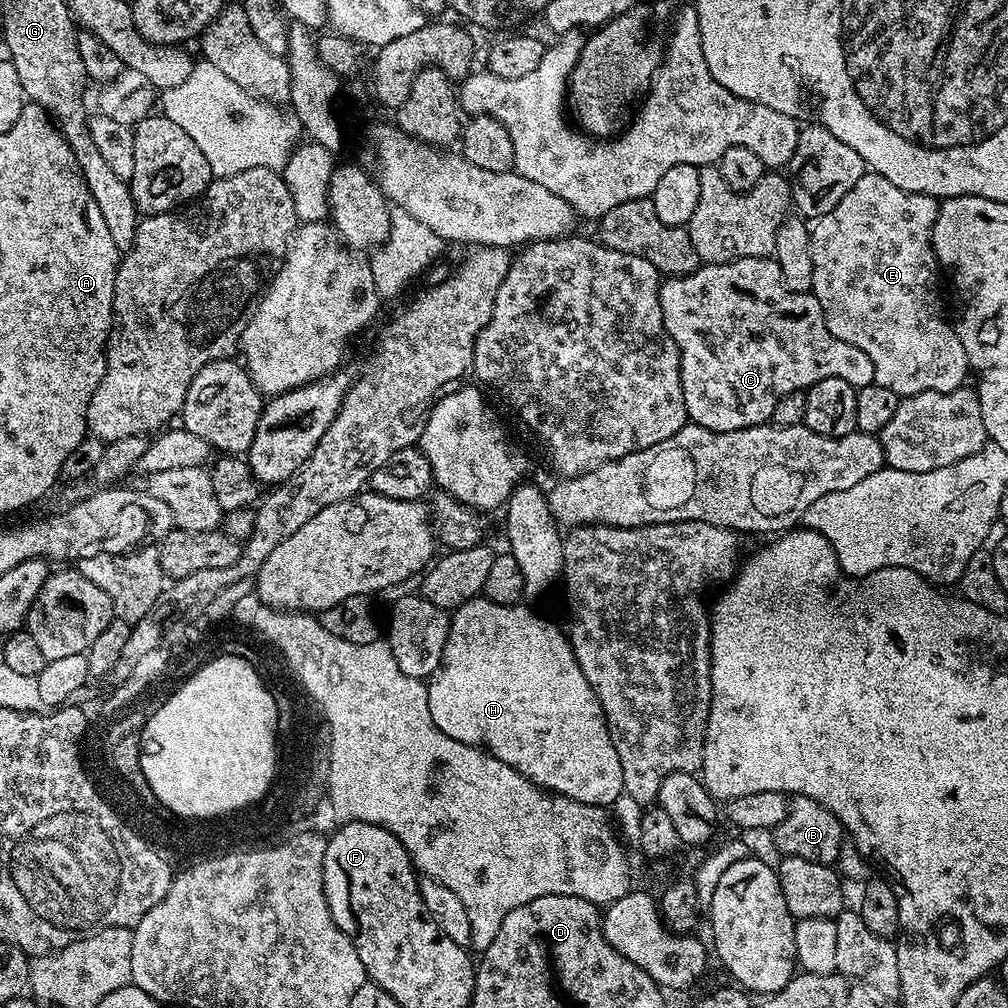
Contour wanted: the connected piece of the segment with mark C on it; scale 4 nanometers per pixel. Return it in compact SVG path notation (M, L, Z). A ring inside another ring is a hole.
M763 256L762 258L738 258L725 264L701 263L690 274L685 276L668 276L660 286L660 301L662 302L662 318L670 338L680 351L680 377L682 378L682 398L686 398L686 410L688 419L698 426L706 426L715 432L726 430L742 430L755 424L766 424L771 421L774 414L774 406L778 406L778 398L782 398L791 392L804 392L811 386L822 382L822 378L842 378L850 382L855 388L865 388L874 381L874 362L858 346L850 346L850 342L842 342L830 334L826 326L826 318L818 298L809 292L792 292L787 288L783 280L782 270L775 259Z

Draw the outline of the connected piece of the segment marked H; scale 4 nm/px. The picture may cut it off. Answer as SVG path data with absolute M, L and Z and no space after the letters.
M477 598L466 602L462 607L451 613L448 626L448 641L442 654L442 662L438 670L427 681L428 701L430 702L430 718L434 718L434 726L442 730L450 738L463 744L473 744L485 752L506 762L514 770L518 770L527 780L532 780L541 788L557 795L567 796L569 800L577 800L583 804L598 804L612 806L624 791L622 782L622 762L618 762L618 750L614 750L614 742L610 738L608 723L602 710L602 702L598 702L596 689L586 682L586 674L582 674L582 666L578 666L578 658L574 658L572 643L567 635L556 624L543 620L536 612L524 608L523 603L499 604L487 598Z

